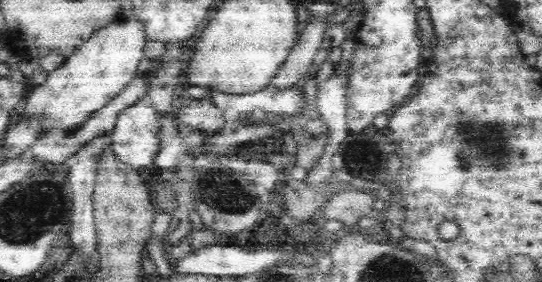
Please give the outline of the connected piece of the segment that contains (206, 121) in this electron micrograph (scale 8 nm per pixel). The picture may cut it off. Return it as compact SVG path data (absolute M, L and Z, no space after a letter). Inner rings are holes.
M209 97L193 98L188 105L176 108L175 118L191 129L197 129L202 137L217 133L224 125L224 112Z

